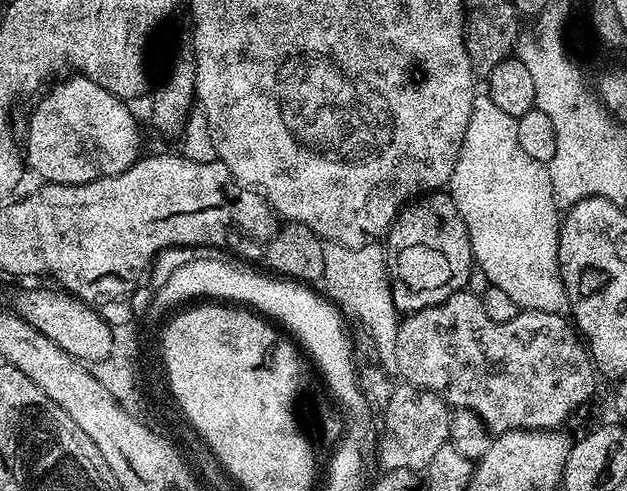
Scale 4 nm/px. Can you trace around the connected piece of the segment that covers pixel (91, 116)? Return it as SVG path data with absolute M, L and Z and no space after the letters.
M78 73L60 78L50 90L42 96L44 99L27 123L25 163L40 175L40 180L47 183L92 182L104 175L125 173L125 169L140 158L139 127L124 100Z

